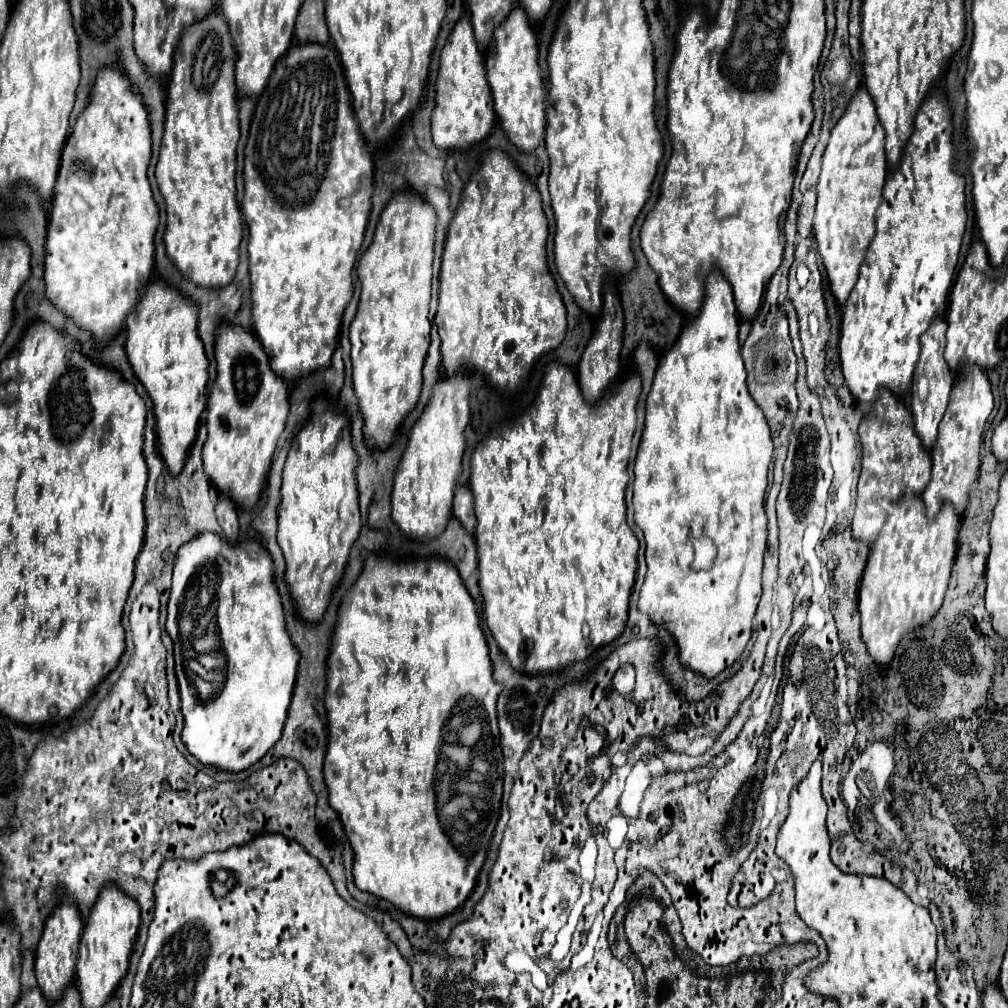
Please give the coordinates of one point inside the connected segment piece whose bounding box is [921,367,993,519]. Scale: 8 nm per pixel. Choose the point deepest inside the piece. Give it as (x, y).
(955, 456)

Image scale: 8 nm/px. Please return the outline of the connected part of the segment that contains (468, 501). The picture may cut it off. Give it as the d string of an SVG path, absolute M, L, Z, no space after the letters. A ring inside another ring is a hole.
M459 485L455 489L455 499L453 499L453 517L461 521L467 533L473 533L475 529L475 513L473 513L473 495L467 485Z

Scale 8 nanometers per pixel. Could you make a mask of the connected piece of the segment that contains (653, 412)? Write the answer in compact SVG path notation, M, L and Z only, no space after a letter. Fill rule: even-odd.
M711 269L711 275L707 275L705 281L705 297L703 297L703 305L699 309L697 315L689 317L681 329L681 335L677 339L677 343L661 355L659 359L659 367L657 367L657 375L655 381L651 385L651 391L647 395L647 415L645 415L645 429L643 429L643 437L641 437L641 445L637 451L637 459L635 459L635 481L633 481L633 509L635 509L635 525L643 531L645 537L645 559L647 559L647 577L641 589L641 597L639 597L639 609L641 613L649 615L653 623L663 623L675 637L677 645L679 645L679 659L681 663L695 671L701 673L705 677L715 677L719 675L725 667L733 665L735 659L741 655L741 651L745 649L751 631L753 631L753 617L755 617L755 609L761 597L761 569L763 569L763 553L765 553L765 545L767 545L767 515L763 509L763 499L765 499L765 491L767 491L767 469L771 463L771 455L773 455L773 445L771 445L771 433L769 427L765 423L765 417L761 413L761 409L755 405L755 401L751 399L747 385L745 385L745 367L743 367L743 359L741 359L741 351L739 351L739 337L737 337L737 329L739 327L739 317L737 317L737 309L733 303L733 291L729 281L721 275L719 269ZM689 533L693 537L701 537L707 535L715 541L717 545L717 559L715 565L709 571L691 571L689 565L693 561L693 547L689 543Z

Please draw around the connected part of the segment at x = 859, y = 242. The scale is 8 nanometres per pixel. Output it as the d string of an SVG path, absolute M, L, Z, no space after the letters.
M861 85L859 91L855 93L855 97L849 101L845 115L841 115L841 119L835 123L829 143L825 147L825 155L821 161L821 175L819 175L819 183L817 183L817 211L815 211L815 225L813 225L813 233L817 239L817 249L821 253L823 265L827 269L827 277L833 289L833 295L837 297L837 301L843 305L857 281L859 275L859 267L865 259L865 249L869 247L871 239L873 239L873 231L875 231L875 211L881 203L881 191L883 191L883 183L885 183L885 175L887 175L887 157L885 157L885 131L877 119L877 111L875 111L875 103L871 99L871 95L867 93L867 89Z

